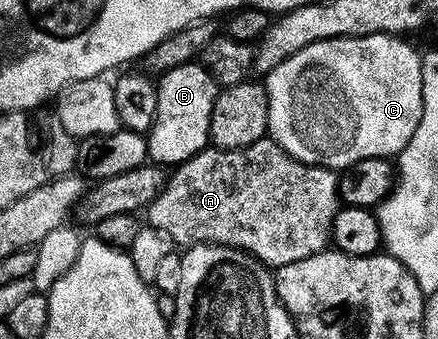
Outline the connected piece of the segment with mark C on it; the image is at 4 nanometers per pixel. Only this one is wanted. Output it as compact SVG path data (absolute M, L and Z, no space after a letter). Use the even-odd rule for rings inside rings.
M372 34L371 36L344 36L337 40L321 40L309 43L291 58L280 62L270 72L265 73L264 83L268 94L268 126L269 137L277 141L290 156L303 160L306 164L317 164L323 168L341 170L354 164L357 160L384 156L397 157L398 153L408 146L408 138L416 134L416 126L420 122L422 113L422 83L420 82L420 62L422 61L419 49L409 44L409 39L402 36L389 36L388 34Z

